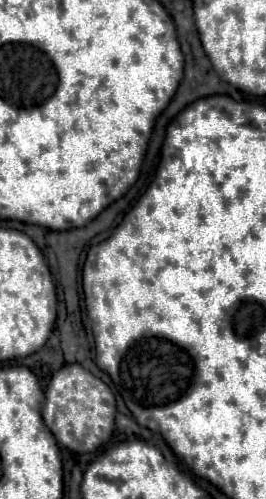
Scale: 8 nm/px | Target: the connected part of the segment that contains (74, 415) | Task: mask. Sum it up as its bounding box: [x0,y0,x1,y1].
[42,363,116,453]

